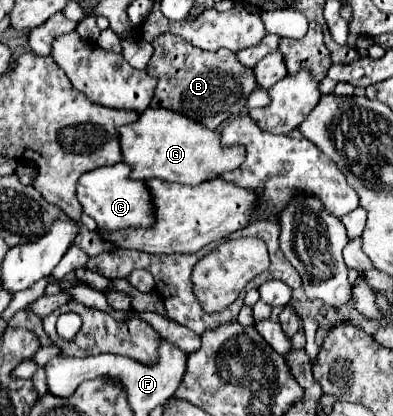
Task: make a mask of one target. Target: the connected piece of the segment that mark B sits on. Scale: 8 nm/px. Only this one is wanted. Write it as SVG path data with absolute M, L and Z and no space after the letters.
M161 34L157 40L153 40L153 56L147 64L147 72L157 78L157 88L155 88L155 96L151 100L153 108L171 108L175 112L181 112L185 116L189 116L191 120L197 120L201 124L205 124L207 128L219 128L221 122L225 122L231 116L237 116L247 102L247 96L257 88L257 80L253 76L251 68L245 68L239 60L237 54L231 50L217 50L217 52L207 52L201 50L173 34Z

